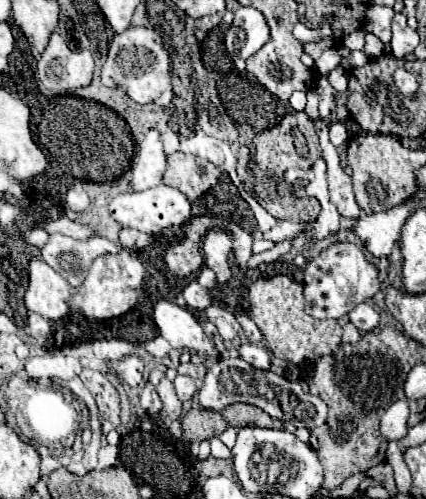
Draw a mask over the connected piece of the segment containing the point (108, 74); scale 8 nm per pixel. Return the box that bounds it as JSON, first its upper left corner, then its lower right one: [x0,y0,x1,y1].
[101,27,171,105]

